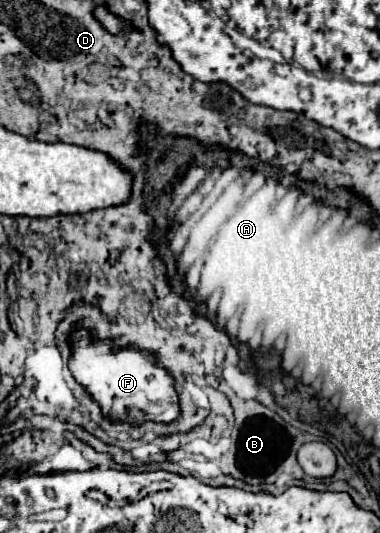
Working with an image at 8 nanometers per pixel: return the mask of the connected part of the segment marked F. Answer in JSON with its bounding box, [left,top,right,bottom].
[67,328,179,426]

